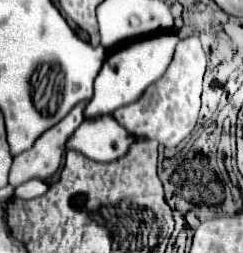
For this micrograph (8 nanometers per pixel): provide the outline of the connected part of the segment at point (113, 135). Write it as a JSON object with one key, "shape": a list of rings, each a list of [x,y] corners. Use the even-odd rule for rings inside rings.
{"shape":[[[101,115],[85,119],[85,123],[81,123],[81,127],[73,133],[73,139],[69,139],[67,149],[81,151],[93,161],[109,163],[125,155],[133,141],[135,137],[119,127],[111,115]]]}

